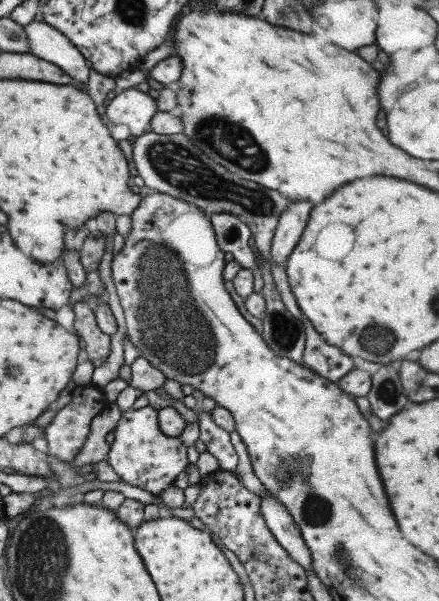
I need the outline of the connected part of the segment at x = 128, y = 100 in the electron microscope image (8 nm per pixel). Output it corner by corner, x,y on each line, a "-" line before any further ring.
136,88
120,90
109,105
102,109
107,121
128,125
132,137
150,132
150,119
158,111
156,100

